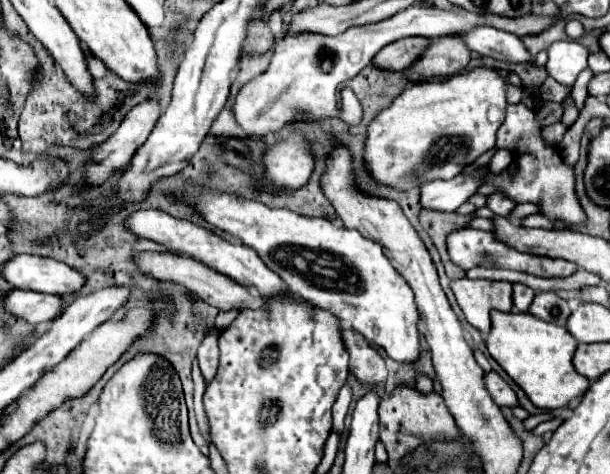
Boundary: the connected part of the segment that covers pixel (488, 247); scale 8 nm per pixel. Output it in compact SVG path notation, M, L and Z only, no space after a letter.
M458 229L458 231L452 231L448 235L448 239L446 239L446 247L448 247L450 259L456 265L460 265L462 269L496 265L496 267L504 267L504 269L532 273L532 275L538 275L538 277L568 277L568 275L572 275L578 269L574 263L568 263L564 259L548 259L548 257L536 257L536 255L520 253L520 251L516 251L516 249L496 241L490 231L478 231L478 229Z

